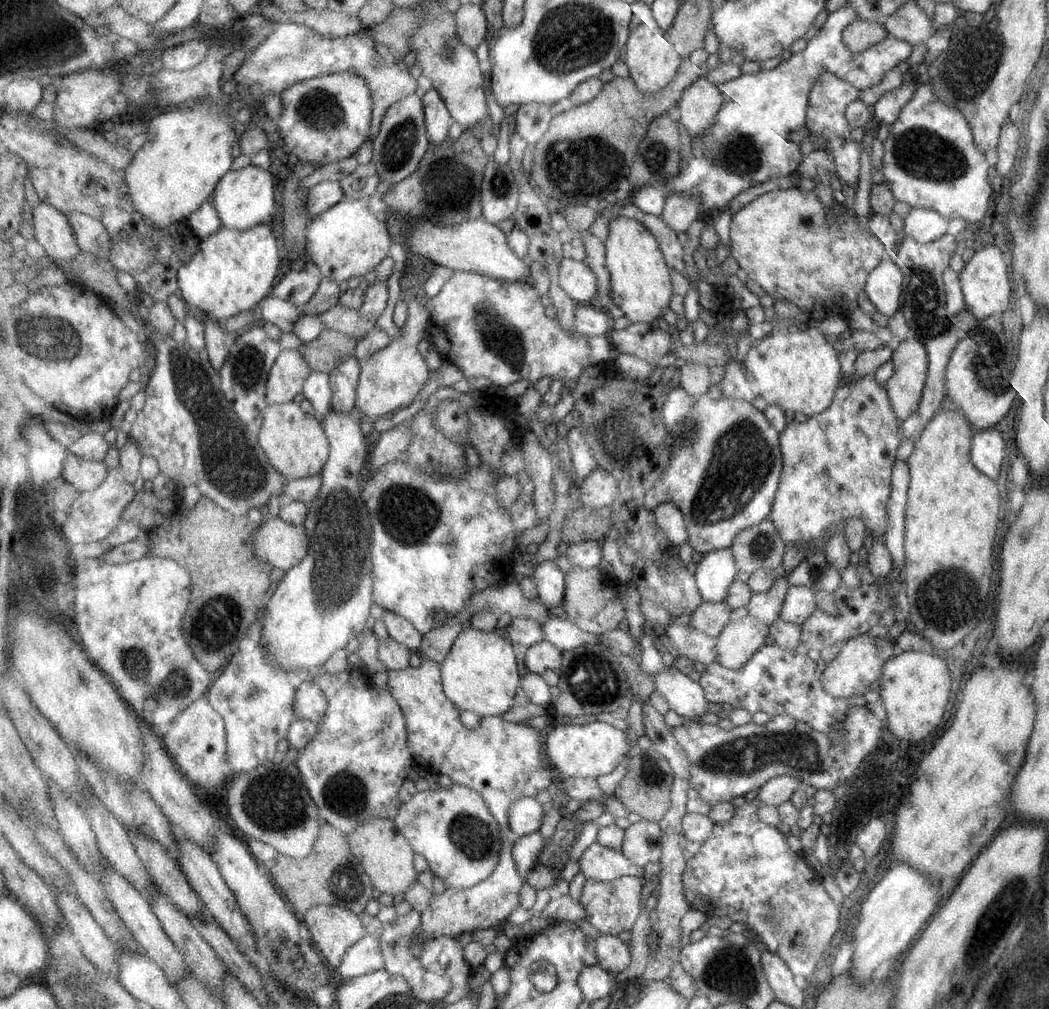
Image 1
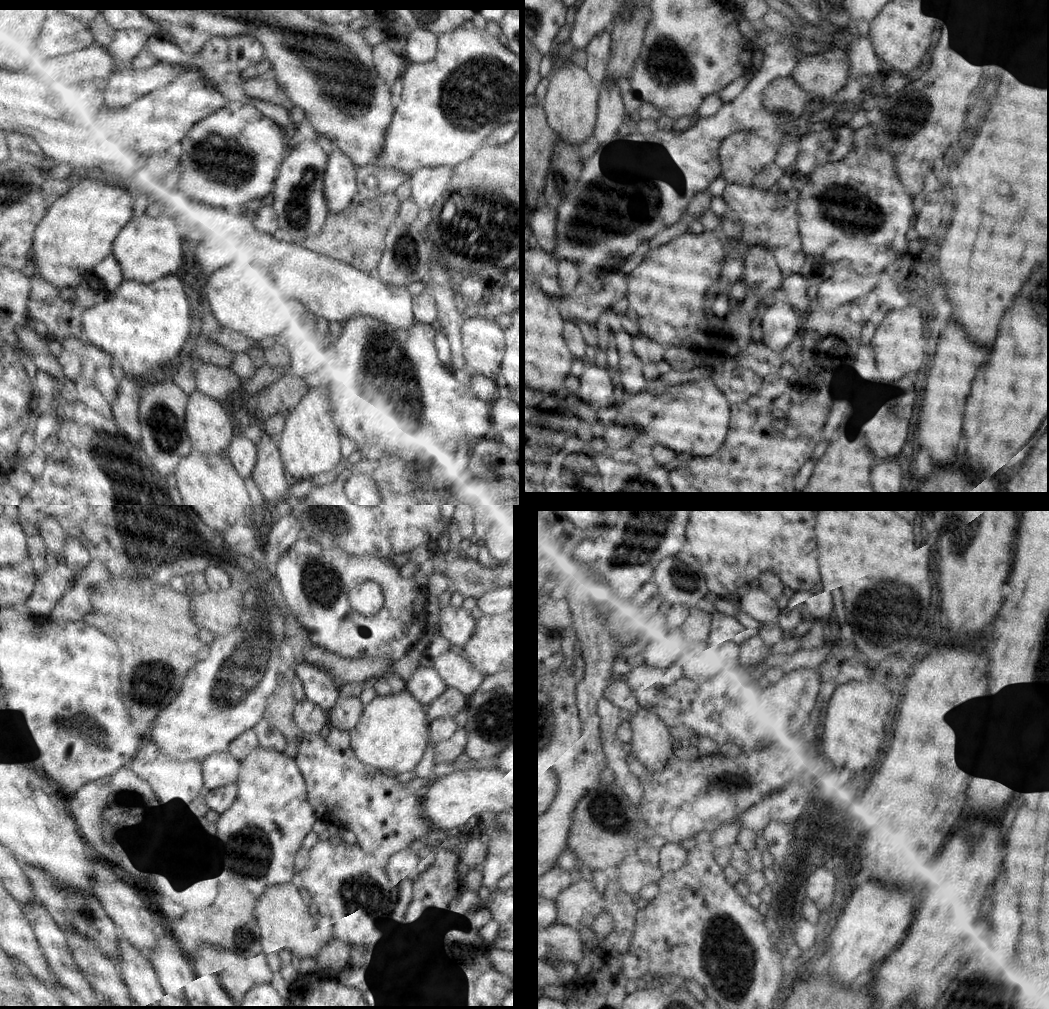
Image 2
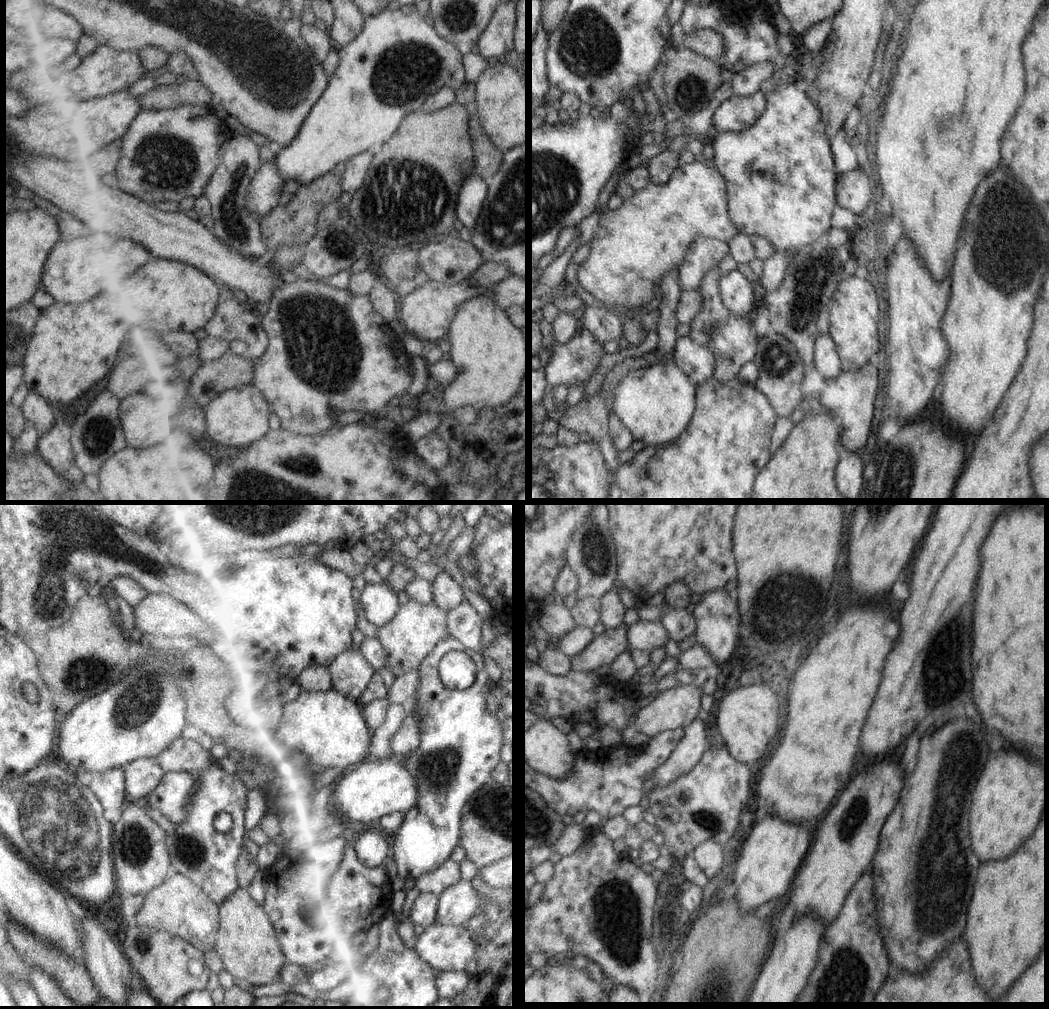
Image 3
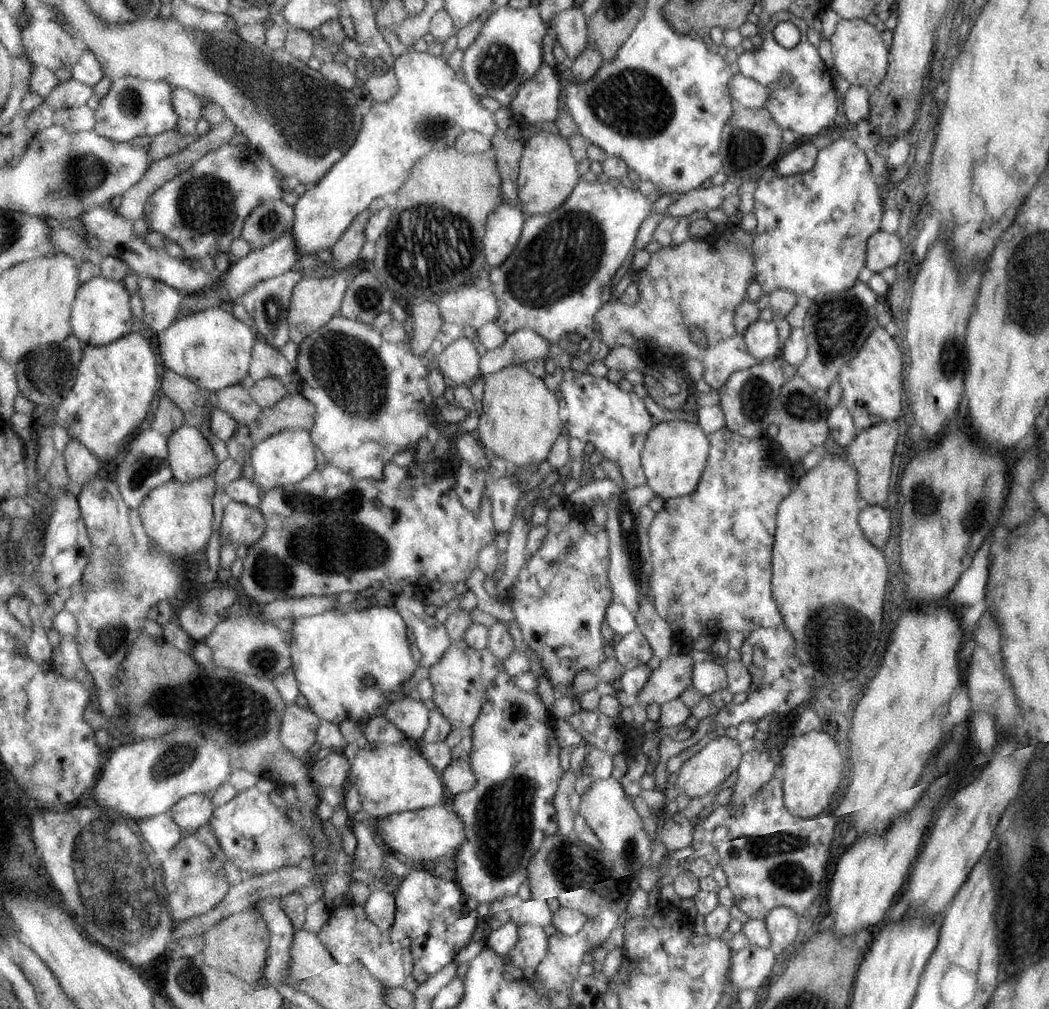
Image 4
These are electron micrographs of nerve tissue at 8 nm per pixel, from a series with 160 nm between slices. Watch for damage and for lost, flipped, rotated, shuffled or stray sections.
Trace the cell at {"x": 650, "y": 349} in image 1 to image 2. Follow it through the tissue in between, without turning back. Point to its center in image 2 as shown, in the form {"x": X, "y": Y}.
{"x": 508, "y": 415}

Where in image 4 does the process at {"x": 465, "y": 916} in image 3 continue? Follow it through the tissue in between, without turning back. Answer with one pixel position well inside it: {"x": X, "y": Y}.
{"x": 533, "y": 948}

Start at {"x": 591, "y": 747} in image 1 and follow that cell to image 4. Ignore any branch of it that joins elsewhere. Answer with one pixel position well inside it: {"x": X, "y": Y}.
{"x": 425, "y": 835}

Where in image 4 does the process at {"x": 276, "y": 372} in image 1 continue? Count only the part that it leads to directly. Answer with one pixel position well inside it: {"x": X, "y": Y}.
{"x": 192, "y": 458}

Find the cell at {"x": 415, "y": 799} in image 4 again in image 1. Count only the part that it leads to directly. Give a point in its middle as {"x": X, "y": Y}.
{"x": 483, "y": 672}

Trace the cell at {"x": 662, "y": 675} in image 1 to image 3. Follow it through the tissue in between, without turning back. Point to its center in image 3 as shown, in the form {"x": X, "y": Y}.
{"x": 546, "y": 746}

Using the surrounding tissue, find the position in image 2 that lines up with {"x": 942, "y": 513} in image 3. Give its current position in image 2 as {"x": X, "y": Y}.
{"x": 1035, "y": 526}

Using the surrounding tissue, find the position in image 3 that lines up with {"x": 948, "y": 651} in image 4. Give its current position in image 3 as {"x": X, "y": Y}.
{"x": 899, "y": 608}

